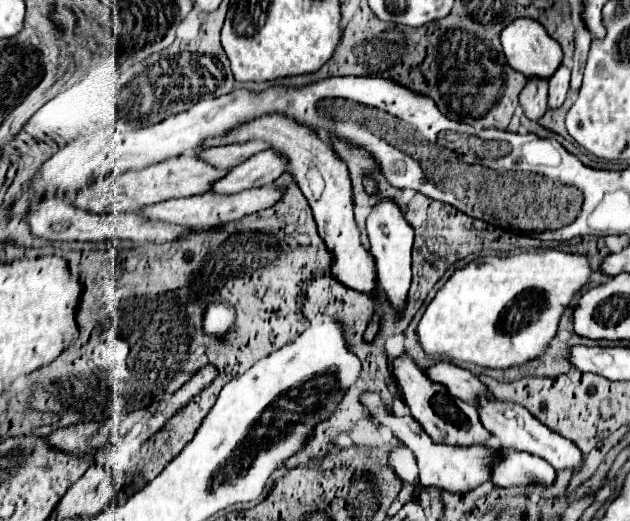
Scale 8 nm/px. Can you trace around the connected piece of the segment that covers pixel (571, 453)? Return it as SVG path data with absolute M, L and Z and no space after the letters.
M482 399L478 413L480 413L480 421L484 423L484 427L506 449L516 449L516 451L526 451L526 453L538 455L538 457L546 459L558 471L560 469L578 471L584 463L584 455L580 455L580 449L576 449L576 445L572 445L572 441L568 441L566 437L560 437L558 433L552 433L552 429L548 429L546 425L540 425L540 421L536 421L536 417L532 417L532 413L528 413L528 409L524 409L520 405L502 403L496 399Z

